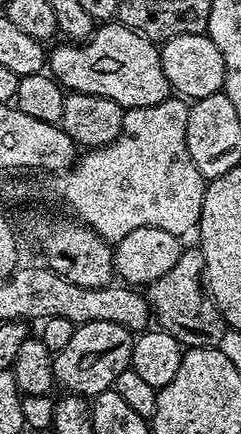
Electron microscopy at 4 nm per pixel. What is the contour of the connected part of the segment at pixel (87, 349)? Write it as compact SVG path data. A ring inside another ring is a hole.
M87 322L76 325L71 342L53 358L53 379L65 387L66 393L92 398L112 389L115 378L131 367L129 359L133 353L134 333L128 332L115 322Z

